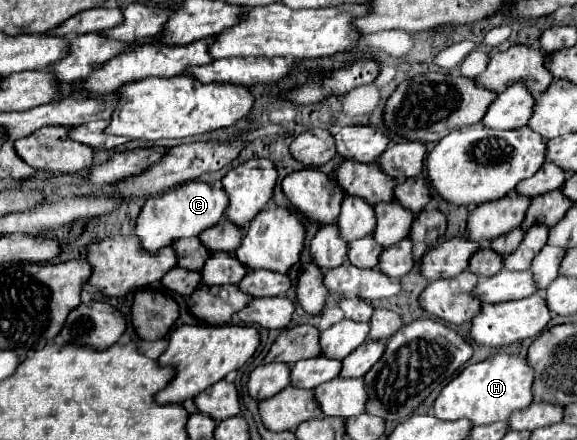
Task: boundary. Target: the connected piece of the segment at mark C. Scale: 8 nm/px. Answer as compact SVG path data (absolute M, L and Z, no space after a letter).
M189 181L181 189L171 189L167 193L149 197L137 217L135 235L141 239L143 249L159 251L161 247L175 243L175 239L201 235L203 229L209 229L215 223L219 223L225 209L227 209L227 193L223 189L215 189L209 183L201 181Z

